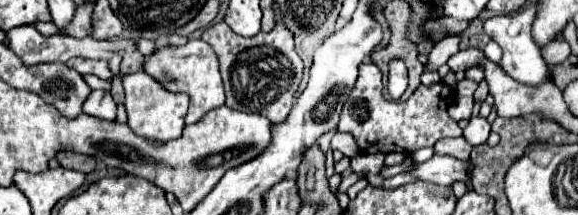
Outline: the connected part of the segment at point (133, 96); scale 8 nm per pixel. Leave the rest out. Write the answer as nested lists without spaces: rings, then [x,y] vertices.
[[[144,71],[126,75],[122,79],[126,89],[126,113],[128,113],[128,125],[130,129],[144,139],[152,139],[158,143],[168,143],[172,139],[178,139],[184,129],[184,117],[188,111],[188,95],[184,93],[172,93],[160,87],[150,75],[144,75]]]

